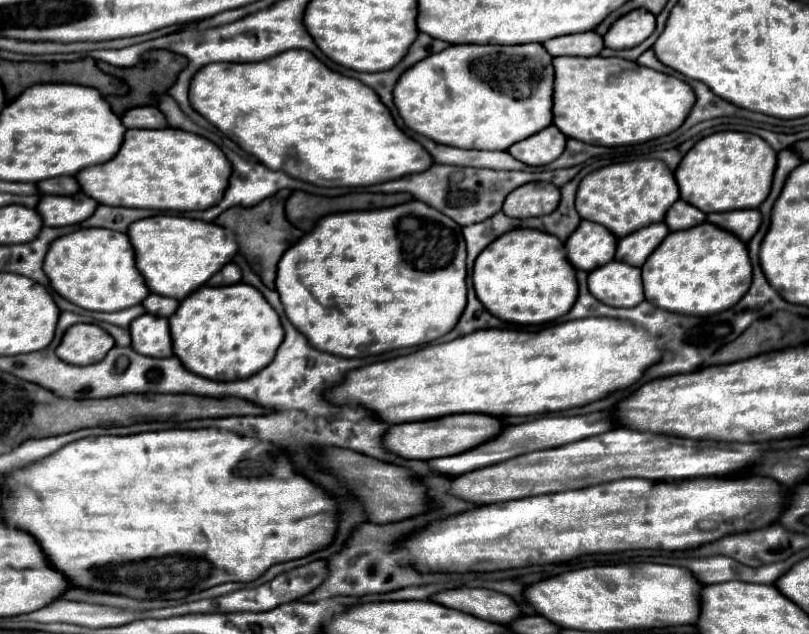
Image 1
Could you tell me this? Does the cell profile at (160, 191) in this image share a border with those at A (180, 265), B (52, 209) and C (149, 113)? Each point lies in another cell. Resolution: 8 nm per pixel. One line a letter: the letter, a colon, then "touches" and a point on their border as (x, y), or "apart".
A: touches (171, 213)
B: touches (90, 197)
C: touches (147, 128)

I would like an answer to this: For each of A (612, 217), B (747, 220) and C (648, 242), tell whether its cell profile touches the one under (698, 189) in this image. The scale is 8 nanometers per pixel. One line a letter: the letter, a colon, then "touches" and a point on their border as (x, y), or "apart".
A: touches (677, 184)
B: touches (732, 210)
C: apart

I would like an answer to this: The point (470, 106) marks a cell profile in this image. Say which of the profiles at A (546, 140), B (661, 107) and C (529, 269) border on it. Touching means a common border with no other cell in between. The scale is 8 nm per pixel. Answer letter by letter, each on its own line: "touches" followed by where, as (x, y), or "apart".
A: touches (529, 136)
B: touches (553, 89)
C: apart

